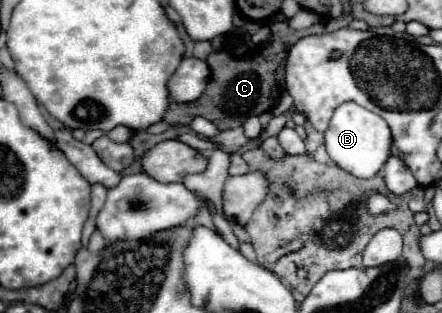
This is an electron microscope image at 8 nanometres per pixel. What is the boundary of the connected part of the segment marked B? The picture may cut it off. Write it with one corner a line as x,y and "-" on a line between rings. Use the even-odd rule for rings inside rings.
347,101
341,103
331,121
329,127
325,131
325,147
329,157
347,173
355,175
355,177
375,177
379,173
379,169
385,165
389,153
391,153
391,129
387,127
387,123
373,111
357,105
355,101

